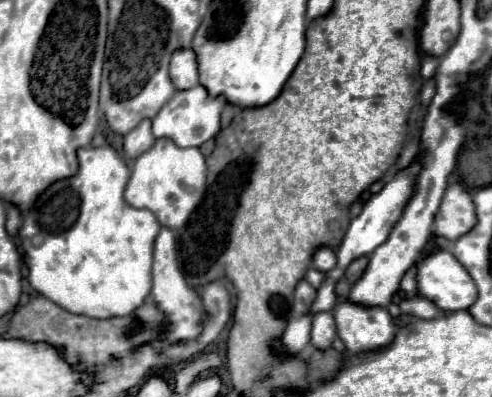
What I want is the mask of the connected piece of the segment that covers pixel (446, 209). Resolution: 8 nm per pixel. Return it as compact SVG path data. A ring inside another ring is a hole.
M453 183L439 205L439 211L435 215L435 235L441 235L449 241L457 241L467 229L475 225L475 205L471 195L459 185Z

